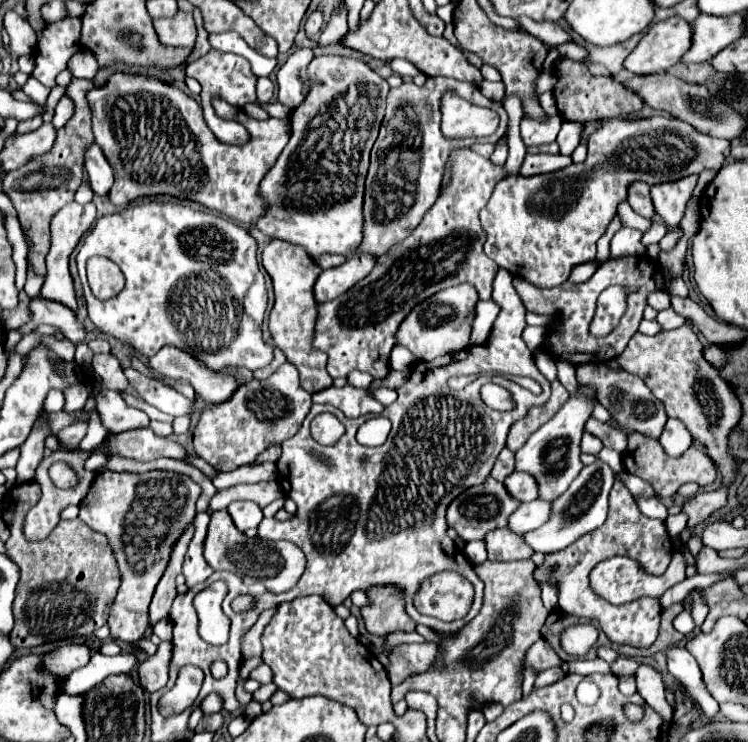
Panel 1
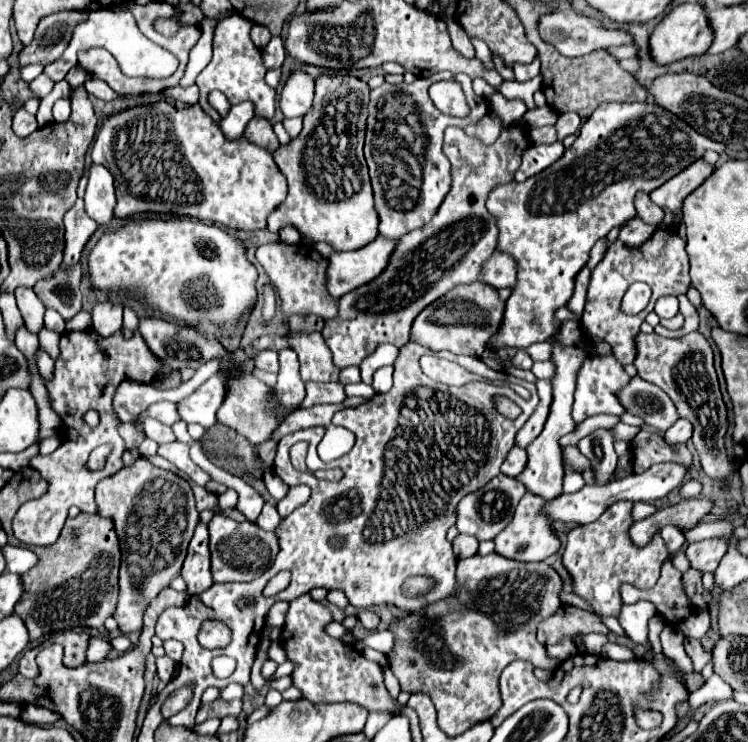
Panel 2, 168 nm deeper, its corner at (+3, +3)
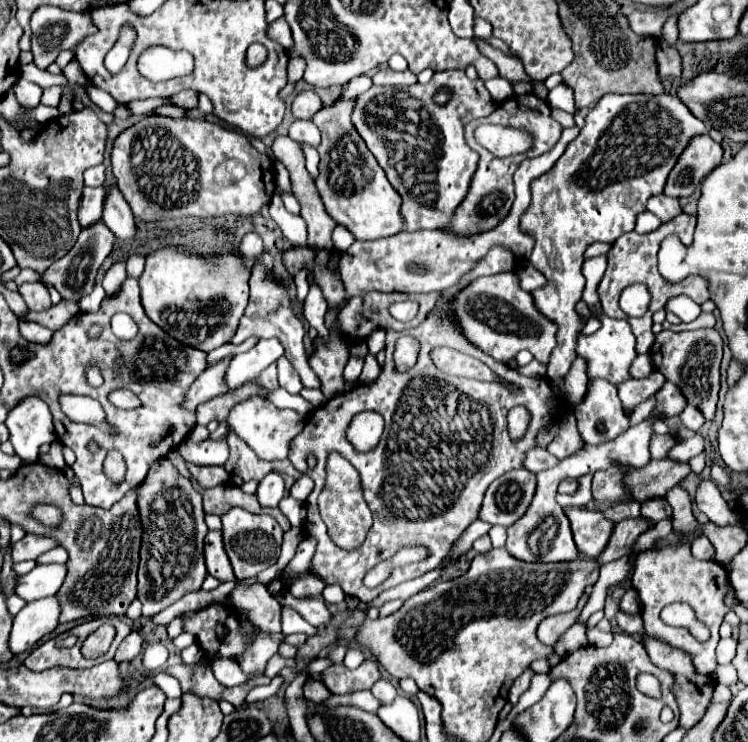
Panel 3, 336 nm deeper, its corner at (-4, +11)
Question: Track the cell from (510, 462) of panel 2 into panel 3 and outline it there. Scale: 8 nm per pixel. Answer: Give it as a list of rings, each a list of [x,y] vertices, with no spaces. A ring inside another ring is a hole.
[[[535,448],[531,452],[527,452],[527,458],[525,458],[525,468],[531,470],[531,472],[541,472],[541,470],[547,470],[547,468],[553,468],[559,460],[555,456],[551,456],[547,450],[543,448]]]

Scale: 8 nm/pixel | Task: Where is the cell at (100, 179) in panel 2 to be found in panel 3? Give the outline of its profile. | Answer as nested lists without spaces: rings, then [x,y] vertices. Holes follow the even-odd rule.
[[[111,188],[107,192],[107,200],[105,200],[105,210],[103,210],[103,220],[109,226],[109,230],[121,238],[121,240],[129,240],[135,236],[137,232],[137,224],[135,224],[135,216],[127,204],[127,200],[121,196],[119,188]]]

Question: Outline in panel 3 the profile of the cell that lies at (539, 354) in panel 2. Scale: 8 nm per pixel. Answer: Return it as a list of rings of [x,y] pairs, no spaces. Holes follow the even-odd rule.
[[[515,272],[477,278],[457,294],[455,314],[459,318],[463,334],[497,362],[507,364],[517,356],[517,352],[529,350],[535,360],[545,366],[549,364],[549,356],[557,344],[557,328],[541,312],[535,312],[531,294],[521,290],[519,276]]]

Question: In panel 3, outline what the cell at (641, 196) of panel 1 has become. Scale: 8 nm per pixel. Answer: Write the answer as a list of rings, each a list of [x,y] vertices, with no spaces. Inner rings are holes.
[[[665,194],[649,198],[647,210],[653,212],[661,222],[667,222],[667,220],[671,220],[671,218],[675,218],[675,216],[679,216],[683,212],[681,206],[679,206],[679,200],[677,198],[669,198]]]

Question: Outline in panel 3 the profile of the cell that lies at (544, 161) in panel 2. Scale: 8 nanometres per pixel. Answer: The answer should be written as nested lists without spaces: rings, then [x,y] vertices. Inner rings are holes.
[[[573,126],[573,128],[565,128],[559,142],[545,154],[541,154],[539,158],[529,158],[529,160],[523,160],[521,166],[517,168],[515,172],[515,202],[511,206],[511,212],[491,230],[487,232],[481,232],[481,234],[475,234],[475,236],[457,236],[453,232],[439,232],[439,230],[417,230],[417,232],[399,232],[395,236],[389,236],[389,238],[379,238],[379,240],[367,240],[367,242],[355,242],[347,252],[341,254],[341,262],[339,262],[339,272],[341,272],[341,280],[345,284],[345,292],[347,296],[361,296],[361,294],[367,294],[367,292],[407,292],[407,294],[421,294],[421,292],[439,292],[439,290],[445,290],[449,286],[455,286],[463,274],[467,274],[477,260],[481,260],[487,250],[493,246],[493,244],[503,244],[507,248],[511,248],[515,252],[515,256],[519,260],[525,260],[531,256],[531,248],[535,244],[533,236],[527,236],[521,228],[519,228],[519,220],[523,216],[523,212],[527,212],[527,208],[531,206],[531,182],[539,176],[539,174],[545,174],[553,168],[553,164],[561,158],[561,154],[565,152],[567,144],[579,134],[579,128]],[[415,262],[415,264],[423,264],[429,268],[427,274],[411,274],[407,272],[407,266]]]

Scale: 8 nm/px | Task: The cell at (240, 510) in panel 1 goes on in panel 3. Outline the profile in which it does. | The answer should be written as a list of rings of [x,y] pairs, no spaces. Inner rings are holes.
[[[277,472],[267,474],[257,488],[257,496],[259,496],[261,506],[277,506],[281,502],[281,498],[285,496],[285,482],[283,482],[281,474],[277,474]]]

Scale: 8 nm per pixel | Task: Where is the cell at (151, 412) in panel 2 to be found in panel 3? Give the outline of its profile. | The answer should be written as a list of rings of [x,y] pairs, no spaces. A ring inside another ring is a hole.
[[[223,358],[221,362],[209,366],[195,382],[193,386],[187,390],[187,402],[183,404],[189,410],[195,410],[201,402],[207,402],[215,396],[227,394],[227,384],[225,384],[225,372],[227,372],[227,364],[231,362],[231,358]]]

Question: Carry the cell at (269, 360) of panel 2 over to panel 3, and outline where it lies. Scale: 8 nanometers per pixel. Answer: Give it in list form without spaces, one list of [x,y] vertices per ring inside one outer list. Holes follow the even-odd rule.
[[[285,356],[277,360],[277,368],[279,368],[281,388],[285,388],[289,394],[299,394],[303,390],[303,384],[299,380],[299,374],[295,372],[295,368],[289,364],[289,360]]]

